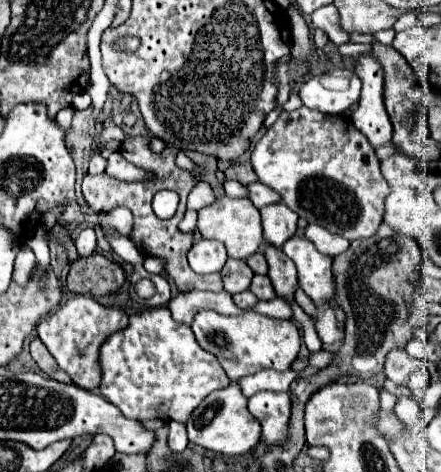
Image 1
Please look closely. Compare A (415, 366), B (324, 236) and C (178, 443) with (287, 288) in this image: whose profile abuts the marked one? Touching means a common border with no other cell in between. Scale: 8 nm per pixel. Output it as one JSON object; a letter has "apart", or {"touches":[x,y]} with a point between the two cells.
{"A":"apart","B":"apart","C":"apart"}

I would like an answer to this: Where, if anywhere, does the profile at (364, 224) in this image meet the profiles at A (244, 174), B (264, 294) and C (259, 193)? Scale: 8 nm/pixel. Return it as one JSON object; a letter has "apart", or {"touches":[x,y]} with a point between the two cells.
{"A":{"touches":[254,171]},"B":"apart","C":{"touches":[272,189]}}

